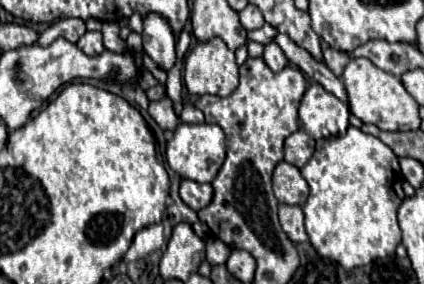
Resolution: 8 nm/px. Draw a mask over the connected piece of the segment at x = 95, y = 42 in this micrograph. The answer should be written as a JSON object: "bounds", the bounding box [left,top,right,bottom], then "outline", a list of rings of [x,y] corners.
{"bounds":[76,32,104,54],"outline":[[[86,32],[78,44],[76,44],[84,54],[100,54],[104,52],[104,44],[102,44],[102,32]]]}

